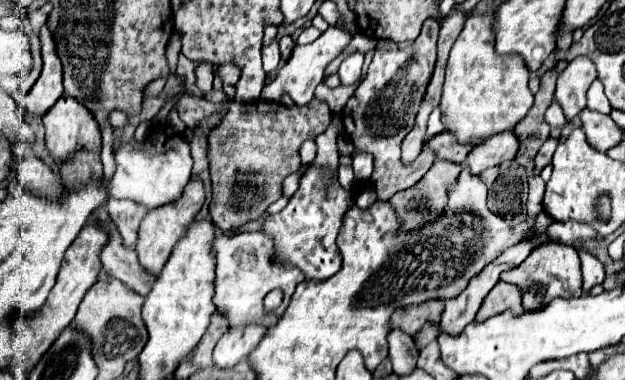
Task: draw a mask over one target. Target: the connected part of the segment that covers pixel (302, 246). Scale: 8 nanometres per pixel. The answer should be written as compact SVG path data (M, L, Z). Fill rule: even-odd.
M309 168L301 182L299 190L289 198L289 204L273 216L263 220L265 234L273 236L275 258L287 262L305 272L305 280L327 280L341 268L341 254L335 246L335 238L341 226L343 212L355 202L355 194L347 192L331 178L329 170Z

